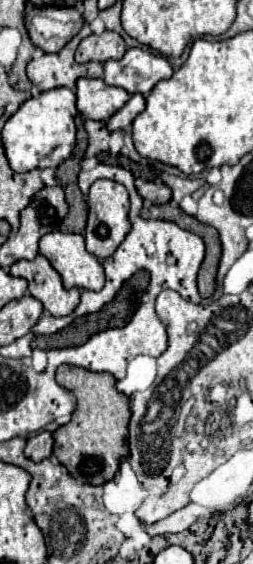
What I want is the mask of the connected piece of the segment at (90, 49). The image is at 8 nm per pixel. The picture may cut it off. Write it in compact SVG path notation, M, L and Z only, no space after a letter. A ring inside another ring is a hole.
M104 31L102 35L88 35L80 41L76 49L76 61L88 63L88 61L108 61L108 59L120 59L126 51L124 39L114 31Z

